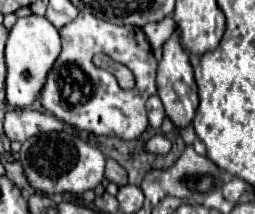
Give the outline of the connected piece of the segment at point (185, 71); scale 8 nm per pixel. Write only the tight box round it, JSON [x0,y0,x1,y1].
[157,34,199,128]

